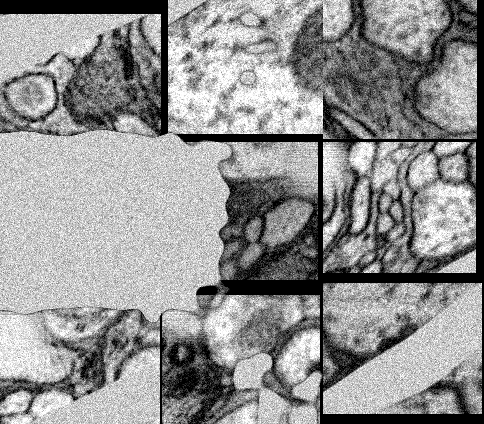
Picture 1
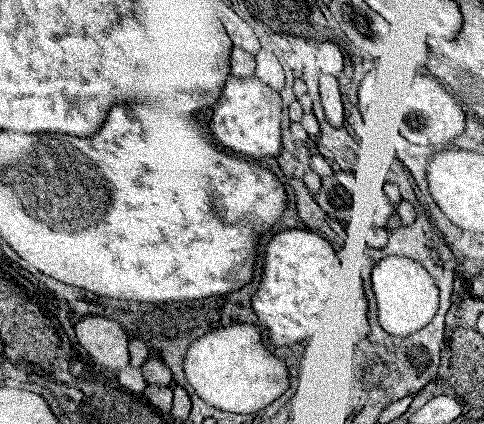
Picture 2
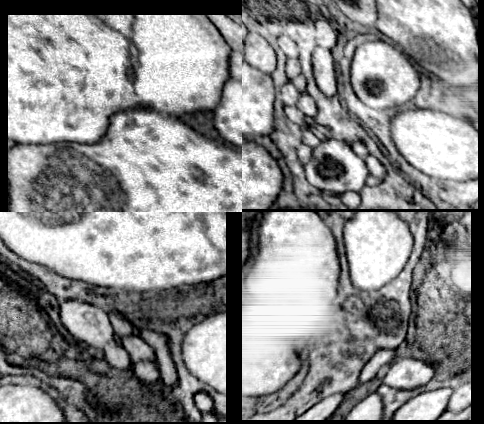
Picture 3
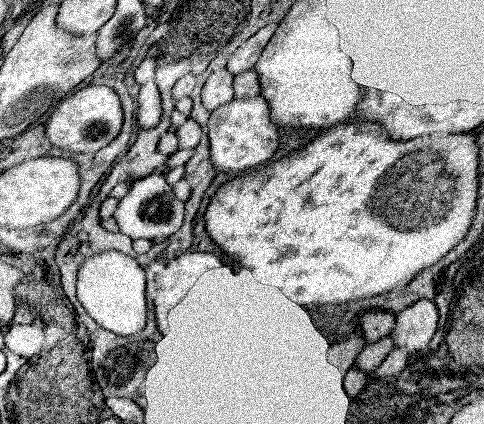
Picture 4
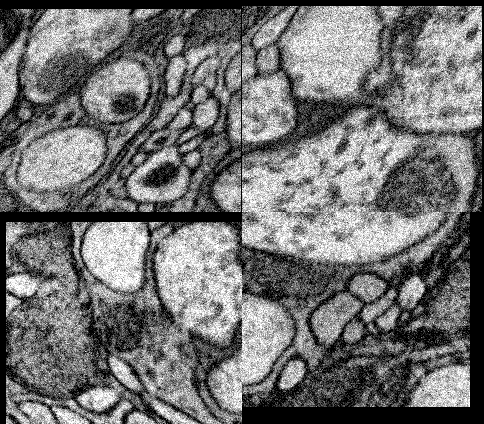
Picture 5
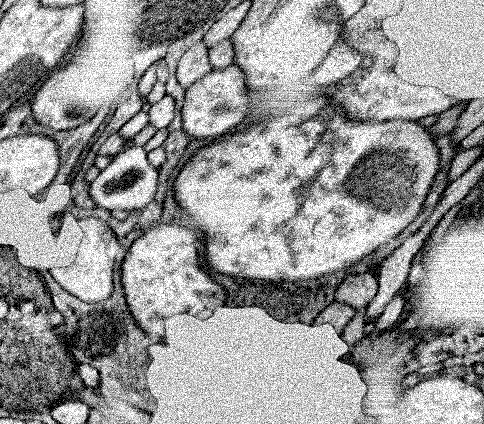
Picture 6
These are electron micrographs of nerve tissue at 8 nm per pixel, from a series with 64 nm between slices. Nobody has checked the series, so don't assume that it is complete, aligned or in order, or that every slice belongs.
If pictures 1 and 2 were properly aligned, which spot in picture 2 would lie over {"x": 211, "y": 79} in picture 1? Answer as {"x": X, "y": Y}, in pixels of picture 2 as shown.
{"x": 193, "y": 218}

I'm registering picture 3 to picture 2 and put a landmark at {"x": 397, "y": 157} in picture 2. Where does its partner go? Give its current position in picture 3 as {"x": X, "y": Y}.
{"x": 355, "y": 124}

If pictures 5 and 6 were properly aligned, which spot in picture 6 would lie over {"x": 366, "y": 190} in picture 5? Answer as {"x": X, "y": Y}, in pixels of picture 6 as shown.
{"x": 331, "y": 176}

